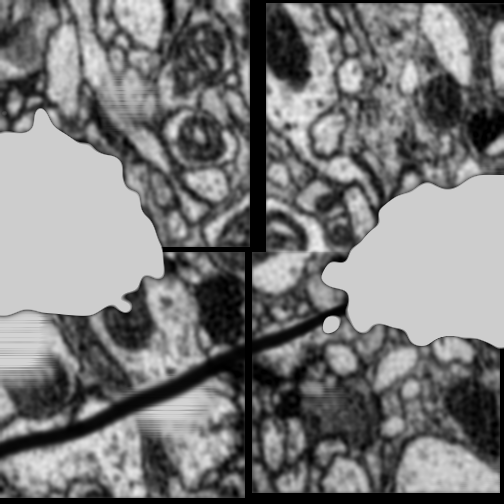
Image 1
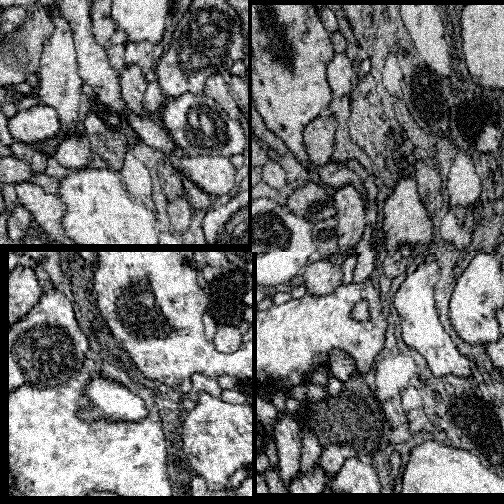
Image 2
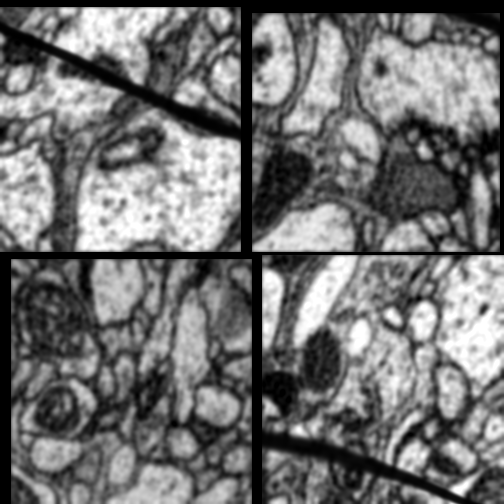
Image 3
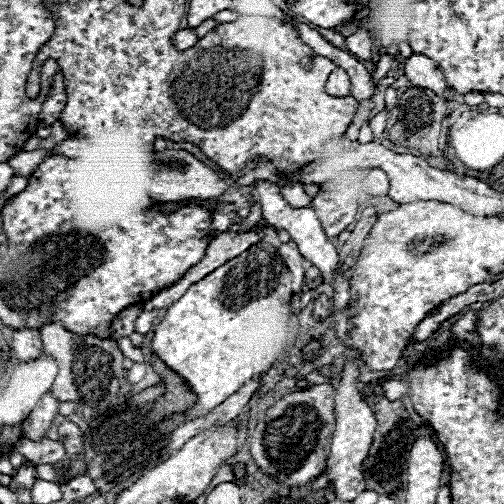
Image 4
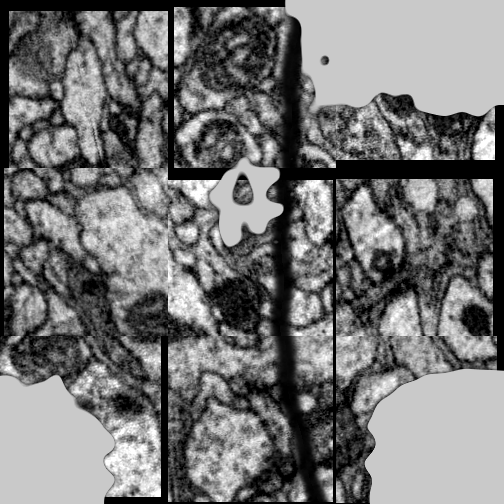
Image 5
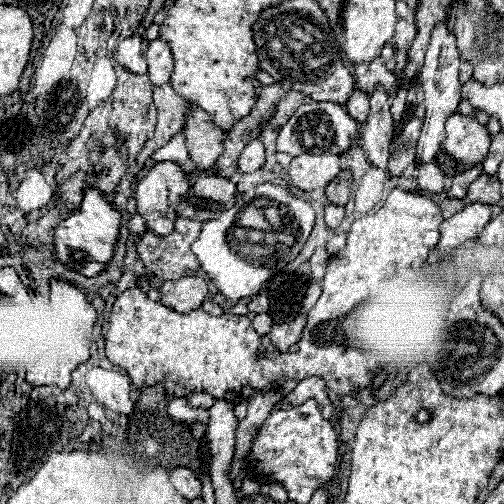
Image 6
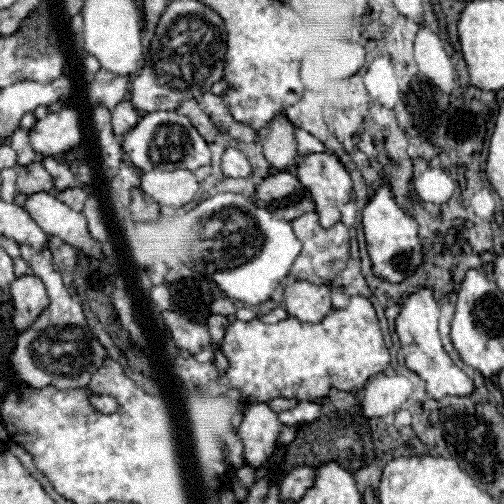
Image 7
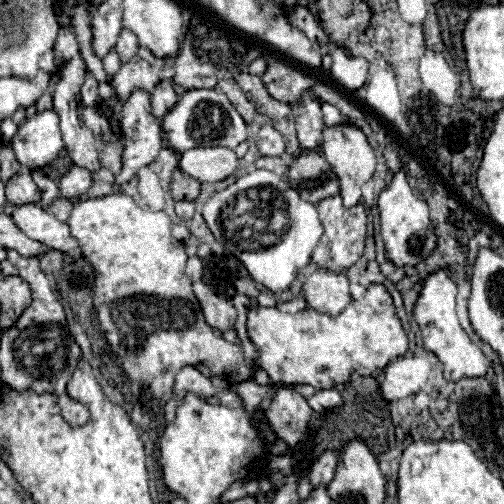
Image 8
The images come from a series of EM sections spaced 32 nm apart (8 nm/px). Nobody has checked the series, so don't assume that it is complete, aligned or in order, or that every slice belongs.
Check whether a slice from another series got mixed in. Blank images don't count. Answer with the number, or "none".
4

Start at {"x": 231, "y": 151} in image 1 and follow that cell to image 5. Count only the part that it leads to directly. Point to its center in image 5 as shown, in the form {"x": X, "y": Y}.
{"x": 212, "y": 139}

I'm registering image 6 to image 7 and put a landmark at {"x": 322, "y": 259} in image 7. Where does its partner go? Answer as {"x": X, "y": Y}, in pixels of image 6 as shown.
{"x": 169, "y": 258}

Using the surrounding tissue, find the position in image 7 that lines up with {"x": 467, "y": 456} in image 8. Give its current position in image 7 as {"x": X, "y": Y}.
{"x": 452, "y": 471}

